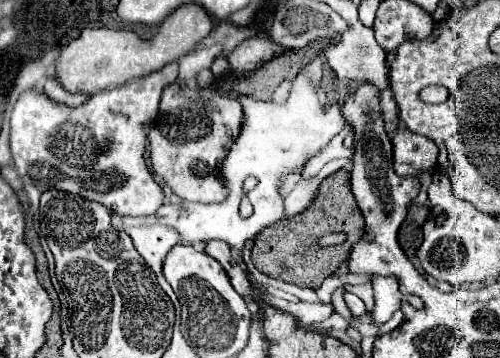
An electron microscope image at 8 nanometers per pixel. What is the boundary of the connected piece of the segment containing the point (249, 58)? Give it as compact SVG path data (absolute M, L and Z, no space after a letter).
M251 37L247 41L243 41L241 45L237 45L229 55L227 55L227 61L231 65L231 69L237 73L237 75L243 75L243 73L251 73L255 71L261 63L265 63L267 59L271 59L273 55L277 55L281 49L285 49L283 45L277 45L265 37Z

